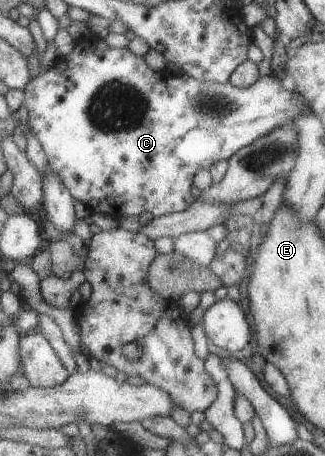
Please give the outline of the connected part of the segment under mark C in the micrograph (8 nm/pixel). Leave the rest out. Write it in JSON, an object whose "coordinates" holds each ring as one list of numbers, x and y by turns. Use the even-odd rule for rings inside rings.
{"coordinates":[[89,34,78,39,74,51,70,55,62,57,56,63,56,67,49,68,46,72,31,79,25,89,25,105,28,107,30,129,40,141,50,169,60,175,71,194,84,204,91,214,106,214,118,221,121,217,128,217,128,215,136,217,144,212,157,218,186,210,188,205,195,200,190,195,190,187,192,187,192,177,197,171,200,169,208,170,213,163,228,160,237,149,266,135,272,128,290,125,290,122,293,122,307,109,305,99,295,90,284,89,280,80,271,73,259,77,249,87,241,88,233,86,229,81,216,83,197,80,184,73,179,75,169,73,166,70,151,69,142,57,131,53,126,46,123,48,110,47,104,39]]}

